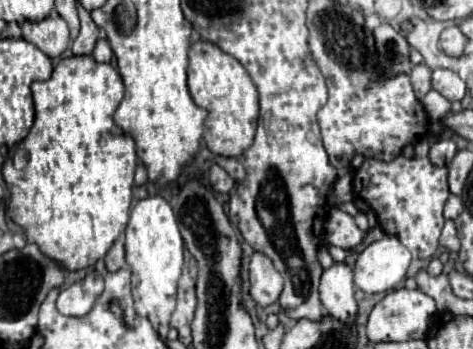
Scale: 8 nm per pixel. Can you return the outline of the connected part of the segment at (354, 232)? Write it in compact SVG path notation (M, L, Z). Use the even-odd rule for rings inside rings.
M333 207L325 219L325 241L341 249L355 249L361 239L363 231L355 225L353 217Z

